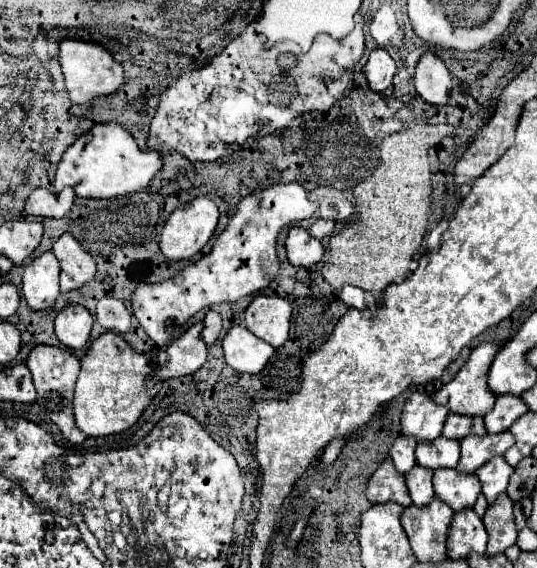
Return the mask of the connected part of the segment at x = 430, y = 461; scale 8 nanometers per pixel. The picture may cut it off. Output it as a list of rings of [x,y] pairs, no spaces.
[[[439,436],[429,444],[417,444],[415,458],[417,458],[417,464],[429,470],[455,468],[459,460],[459,442]]]

